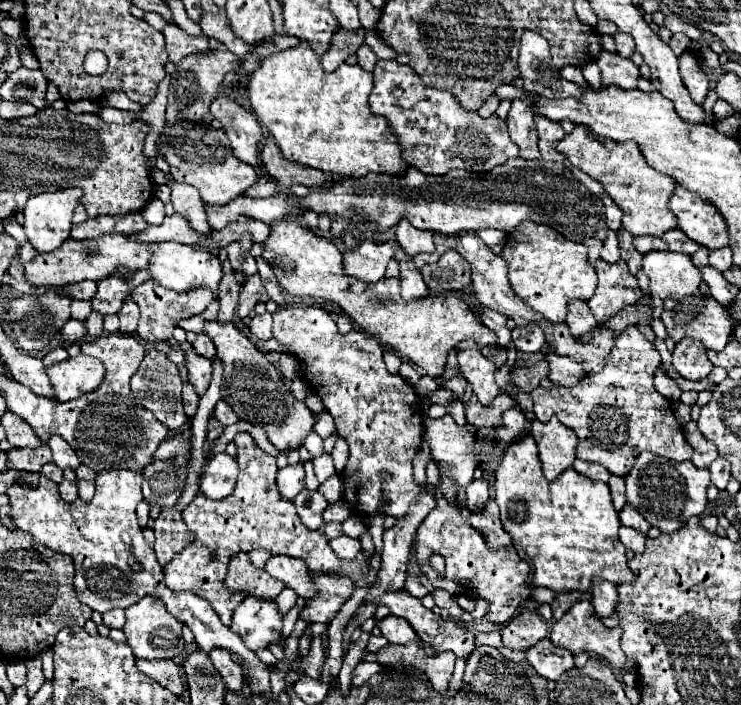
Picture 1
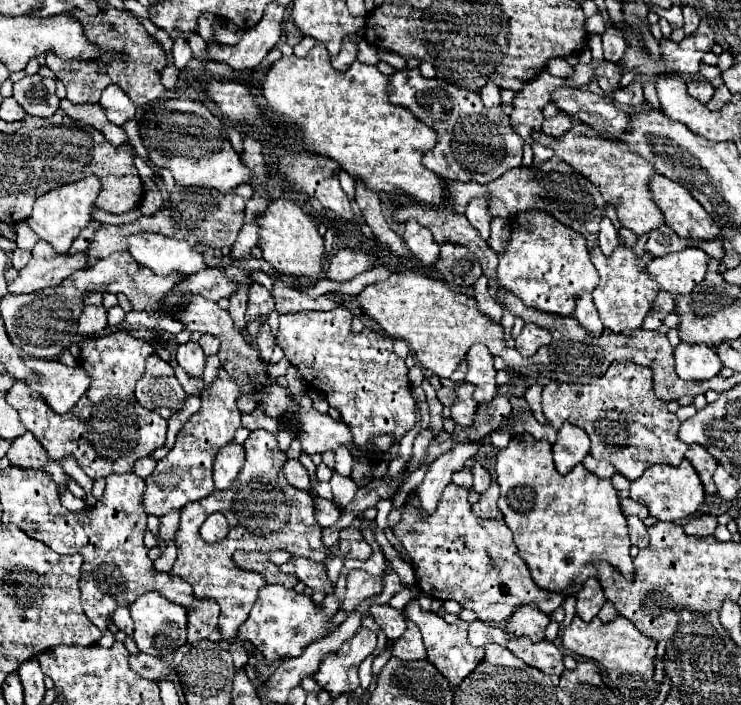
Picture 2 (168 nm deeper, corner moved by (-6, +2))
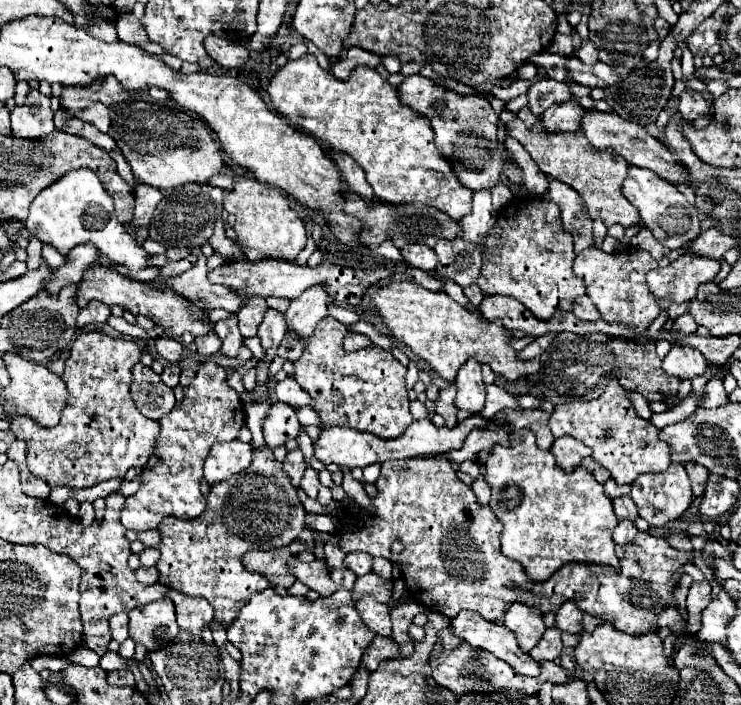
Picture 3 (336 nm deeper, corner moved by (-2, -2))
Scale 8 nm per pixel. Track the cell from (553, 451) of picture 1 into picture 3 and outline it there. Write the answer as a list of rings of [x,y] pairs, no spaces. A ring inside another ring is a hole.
[[[564,436],[564,438],[556,438],[550,452],[554,454],[556,458],[556,464],[564,470],[564,472],[572,472],[576,466],[580,466],[580,462],[590,456],[590,448],[584,446],[582,442],[570,438],[570,436]]]

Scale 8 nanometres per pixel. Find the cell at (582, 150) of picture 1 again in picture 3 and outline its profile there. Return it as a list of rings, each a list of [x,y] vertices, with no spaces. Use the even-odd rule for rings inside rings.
[[[514,118],[510,124],[506,124],[508,134],[514,136],[532,156],[532,160],[540,166],[540,170],[560,182],[570,184],[586,204],[586,210],[592,220],[600,218],[608,228],[614,224],[620,224],[624,228],[638,226],[640,214],[638,208],[634,208],[626,196],[622,196],[622,180],[626,180],[626,172],[630,170],[630,164],[622,160],[616,152],[610,150],[596,150],[590,146],[586,136],[578,132],[542,132],[542,130],[530,130],[520,118]]]

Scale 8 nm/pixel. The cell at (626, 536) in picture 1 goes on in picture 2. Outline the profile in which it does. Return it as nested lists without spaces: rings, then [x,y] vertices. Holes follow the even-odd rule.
[[[630,516],[628,518],[628,530],[630,530],[630,542],[632,542],[632,546],[646,548],[646,544],[648,544],[648,532],[646,532],[646,526],[642,524],[642,520],[638,516]]]

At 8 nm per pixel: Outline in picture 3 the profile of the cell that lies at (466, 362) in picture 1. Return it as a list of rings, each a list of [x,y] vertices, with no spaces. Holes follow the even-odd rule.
[[[470,358],[456,376],[456,386],[458,386],[458,394],[456,394],[456,406],[460,410],[468,410],[468,412],[480,412],[484,408],[484,400],[486,400],[486,386],[482,382],[482,370],[480,370],[480,362]]]

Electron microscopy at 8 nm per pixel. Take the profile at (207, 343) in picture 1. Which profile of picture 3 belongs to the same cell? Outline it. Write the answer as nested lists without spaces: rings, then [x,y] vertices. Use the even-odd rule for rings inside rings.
[[[214,332],[196,338],[196,344],[198,344],[198,350],[196,352],[202,358],[212,358],[220,350],[220,340],[218,340],[218,336]]]

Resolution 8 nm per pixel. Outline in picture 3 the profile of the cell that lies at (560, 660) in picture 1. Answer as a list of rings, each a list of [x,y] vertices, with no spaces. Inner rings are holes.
[[[460,612],[452,620],[452,628],[456,636],[464,638],[472,648],[482,648],[492,652],[494,656],[506,660],[516,672],[524,676],[538,676],[540,662],[536,662],[530,654],[522,652],[516,644],[514,632],[510,632],[502,624],[490,624],[476,612]]]

